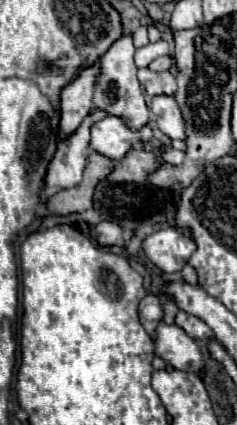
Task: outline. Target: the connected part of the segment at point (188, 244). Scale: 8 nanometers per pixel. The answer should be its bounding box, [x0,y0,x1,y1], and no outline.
[143,227,195,273]

